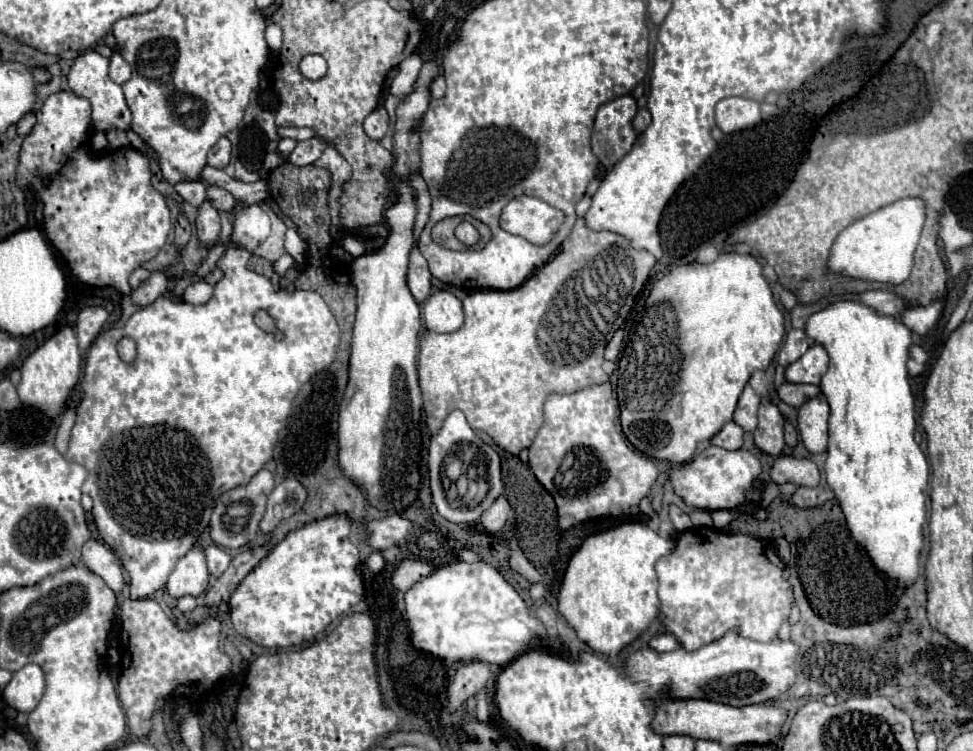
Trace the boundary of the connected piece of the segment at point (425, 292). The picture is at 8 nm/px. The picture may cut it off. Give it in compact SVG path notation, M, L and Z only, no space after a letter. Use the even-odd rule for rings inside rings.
M419 249L411 251L407 285L419 303L423 303L431 295L431 271L425 257L419 253Z

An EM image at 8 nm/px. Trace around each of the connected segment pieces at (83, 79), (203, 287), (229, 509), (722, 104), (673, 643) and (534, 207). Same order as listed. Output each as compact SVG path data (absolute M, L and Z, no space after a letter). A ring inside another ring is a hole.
M85 51L81 53L73 65L71 65L71 71L67 75L67 83L71 87L71 91L79 97L87 97L91 101L91 107L93 107L93 129L97 131L109 131L113 127L117 129L127 129L131 125L131 111L125 103L125 95L123 95L123 89L121 85L113 83L109 79L109 59L99 55L97 51Z
M199 281L199 283L193 283L193 285L189 285L185 289L183 299L187 303L191 303L191 305L203 305L203 303L207 303L211 299L211 295L213 295L213 287L209 283L205 283L205 281Z
M261 469L255 477L251 477L251 481L247 485L237 485L235 489L229 489L227 493L221 495L221 499L217 501L213 519L209 523L211 527L211 539L227 549L239 549L243 545L247 545L259 531L259 521L263 519L265 513L265 501L269 497L269 493L273 491L275 481L269 469Z
M727 97L717 103L715 121L723 133L737 133L761 123L761 109L753 99Z
M665 633L652 638L649 642L649 647L655 649L658 653L674 651L679 646L679 642L675 637Z
M515 197L501 213L501 227L533 245L547 245L563 225L565 215L537 197Z

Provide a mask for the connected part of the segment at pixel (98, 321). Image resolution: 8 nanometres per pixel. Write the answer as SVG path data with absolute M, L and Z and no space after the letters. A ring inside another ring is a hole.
M85 307L79 317L77 317L77 339L79 339L79 349L87 351L95 337L99 335L103 323L107 321L109 313L103 307Z

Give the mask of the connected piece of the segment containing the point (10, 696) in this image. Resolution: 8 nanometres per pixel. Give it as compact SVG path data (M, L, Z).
M29 663L13 673L13 679L3 691L3 697L9 703L9 707L29 713L31 709L37 707L43 689L45 689L45 679L41 667Z

